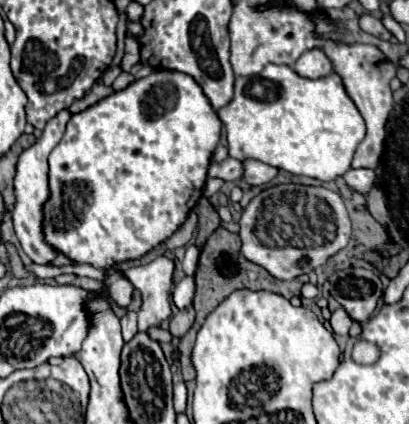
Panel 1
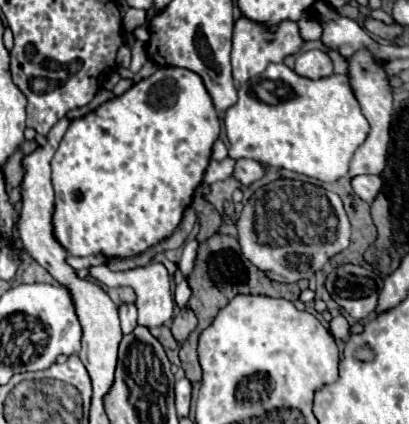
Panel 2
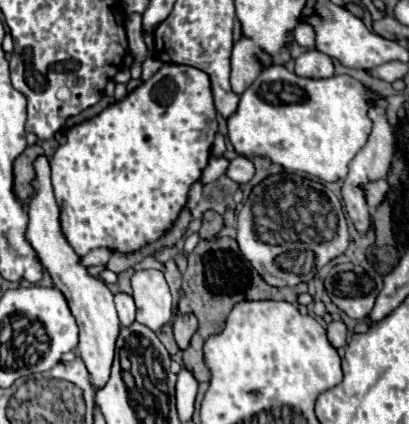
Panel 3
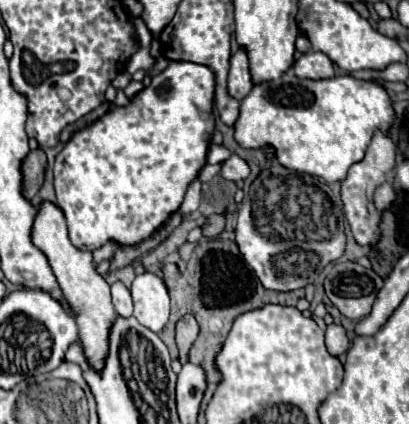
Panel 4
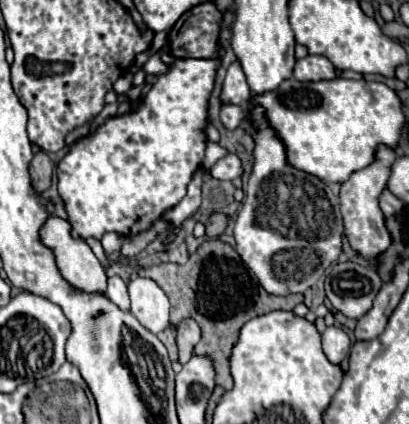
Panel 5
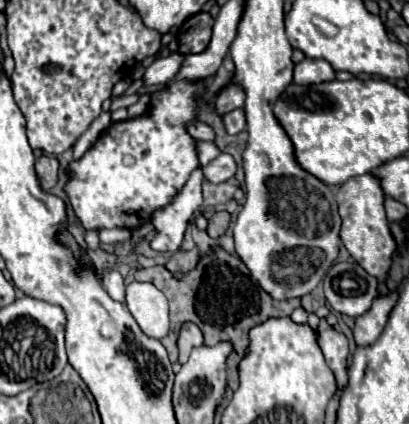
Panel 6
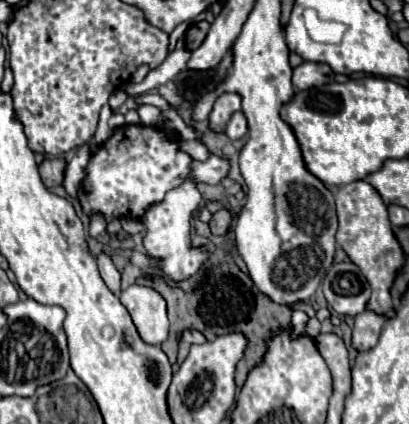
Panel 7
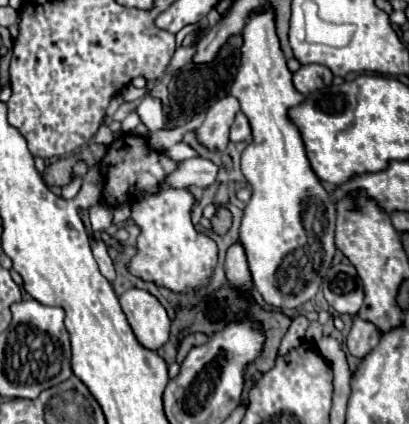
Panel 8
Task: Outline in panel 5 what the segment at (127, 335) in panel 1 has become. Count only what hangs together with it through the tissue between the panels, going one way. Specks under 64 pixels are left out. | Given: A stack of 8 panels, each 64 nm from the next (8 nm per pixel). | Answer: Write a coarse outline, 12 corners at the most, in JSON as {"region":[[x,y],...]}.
{"region":[[118,276],[108,278],[108,298],[130,310],[128,288]]}

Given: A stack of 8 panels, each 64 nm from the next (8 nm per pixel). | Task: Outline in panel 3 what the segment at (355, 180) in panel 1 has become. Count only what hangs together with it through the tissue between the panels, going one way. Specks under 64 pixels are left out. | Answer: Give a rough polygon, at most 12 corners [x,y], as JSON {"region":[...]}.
{"region":[[372,180],[360,186],[368,208],[374,212],[388,190],[386,180]]}

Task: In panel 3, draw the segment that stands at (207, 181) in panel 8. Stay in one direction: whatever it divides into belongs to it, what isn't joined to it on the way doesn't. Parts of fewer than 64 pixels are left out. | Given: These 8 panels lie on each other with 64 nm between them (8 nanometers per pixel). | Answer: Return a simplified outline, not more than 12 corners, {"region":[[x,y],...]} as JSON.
{"region":[[230,160],[228,172],[234,182],[246,184],[256,174],[252,160]]}

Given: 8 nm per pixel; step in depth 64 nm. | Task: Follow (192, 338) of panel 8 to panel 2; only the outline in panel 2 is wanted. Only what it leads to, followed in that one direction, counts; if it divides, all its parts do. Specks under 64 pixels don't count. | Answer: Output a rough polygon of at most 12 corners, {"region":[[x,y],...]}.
{"region":[[188,308],[174,316],[170,326],[180,344],[196,328],[196,316]]}

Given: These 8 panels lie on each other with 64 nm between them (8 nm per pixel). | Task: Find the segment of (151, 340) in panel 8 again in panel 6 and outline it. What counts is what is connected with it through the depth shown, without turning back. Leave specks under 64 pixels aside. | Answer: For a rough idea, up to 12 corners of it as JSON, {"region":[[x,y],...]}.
{"region":[[138,282],[138,326],[152,338],[168,334],[168,300]]}

